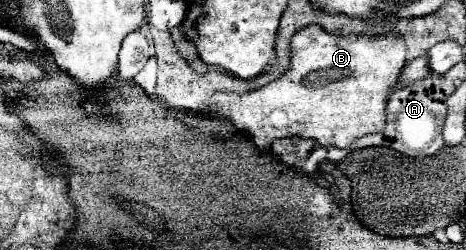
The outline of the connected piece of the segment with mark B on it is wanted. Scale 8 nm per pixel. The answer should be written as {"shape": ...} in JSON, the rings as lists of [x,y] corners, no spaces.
{"shape":[[[318,24],[300,28],[290,38],[290,66],[282,76],[272,80],[270,84],[246,92],[246,94],[226,94],[216,92],[208,100],[208,108],[200,112],[200,116],[224,118],[234,124],[238,132],[250,134],[252,142],[258,150],[270,150],[272,142],[278,138],[312,138],[320,146],[336,146],[348,148],[356,138],[384,130],[384,108],[390,94],[390,88],[400,80],[400,72],[406,60],[406,46],[400,36],[388,34],[380,38],[368,36],[332,36],[324,32]]]}

